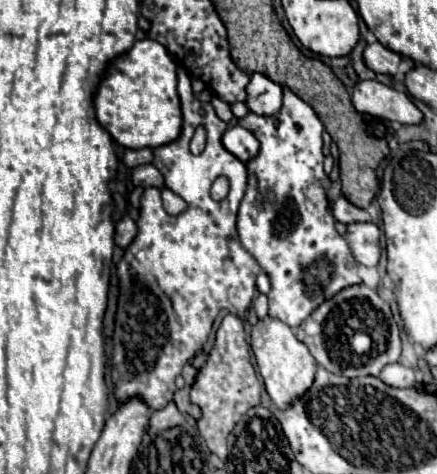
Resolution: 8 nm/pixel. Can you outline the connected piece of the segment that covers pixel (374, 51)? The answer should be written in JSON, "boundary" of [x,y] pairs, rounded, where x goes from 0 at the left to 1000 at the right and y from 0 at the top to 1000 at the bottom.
{"boundary":[[[847,91],[833,103],[833,133],[856,154],[879,154],[897,162],[920,162],[947,141],[947,129],[938,120],[924,120],[915,112],[902,112],[897,103],[879,99],[874,91]]]}

